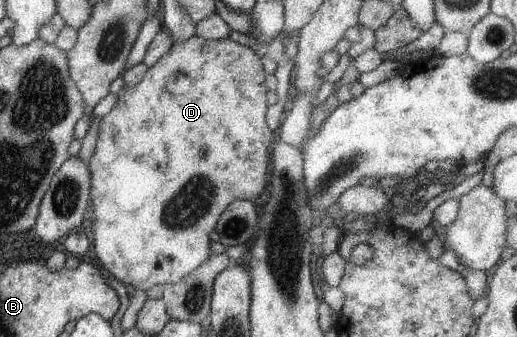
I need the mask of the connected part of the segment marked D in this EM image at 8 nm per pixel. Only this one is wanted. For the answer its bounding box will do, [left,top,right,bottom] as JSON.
[89,35,276,290]

